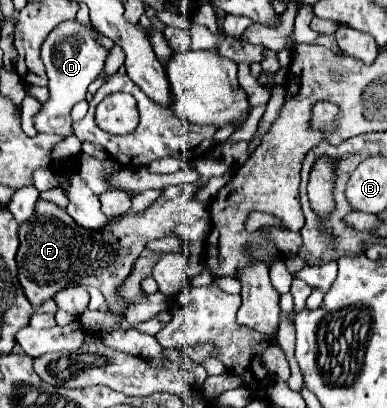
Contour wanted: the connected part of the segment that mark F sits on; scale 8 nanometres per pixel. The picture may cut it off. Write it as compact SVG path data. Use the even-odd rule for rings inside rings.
M183 184L169 186L163 190L163 196L143 214L129 214L117 218L109 224L107 232L91 232L87 228L77 226L65 210L53 210L51 202L39 200L35 208L35 216L19 226L19 250L17 250L17 266L19 266L19 284L23 286L25 298L33 306L41 306L45 300L53 298L59 290L75 284L95 286L103 292L107 300L107 310L117 316L125 314L123 300L119 300L119 288L125 278L131 274L131 268L139 254L143 252L147 240L177 236L173 228L177 226L177 216L181 204L195 196L199 184Z

